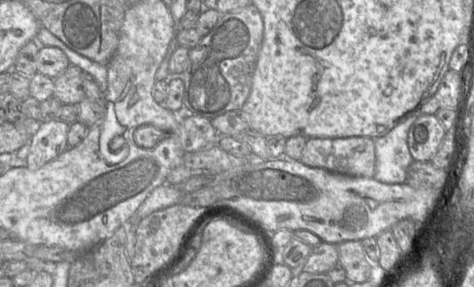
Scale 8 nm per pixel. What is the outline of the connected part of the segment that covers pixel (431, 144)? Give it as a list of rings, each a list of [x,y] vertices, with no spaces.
[[[435,114],[420,115],[408,131],[407,143],[415,161],[429,162],[442,144],[446,129]]]

